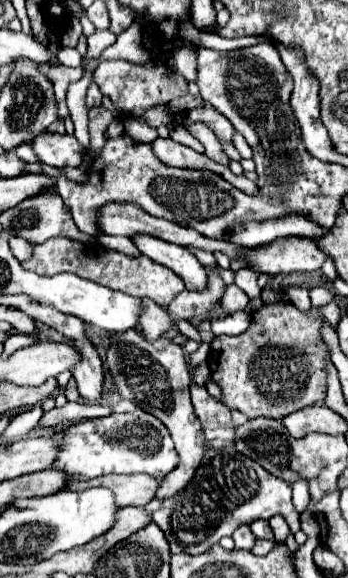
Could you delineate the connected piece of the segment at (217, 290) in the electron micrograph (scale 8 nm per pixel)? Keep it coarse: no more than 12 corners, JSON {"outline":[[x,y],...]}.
{"outline":[[212,267],[202,293],[182,291],[170,317],[196,322],[220,301],[226,285]]}

